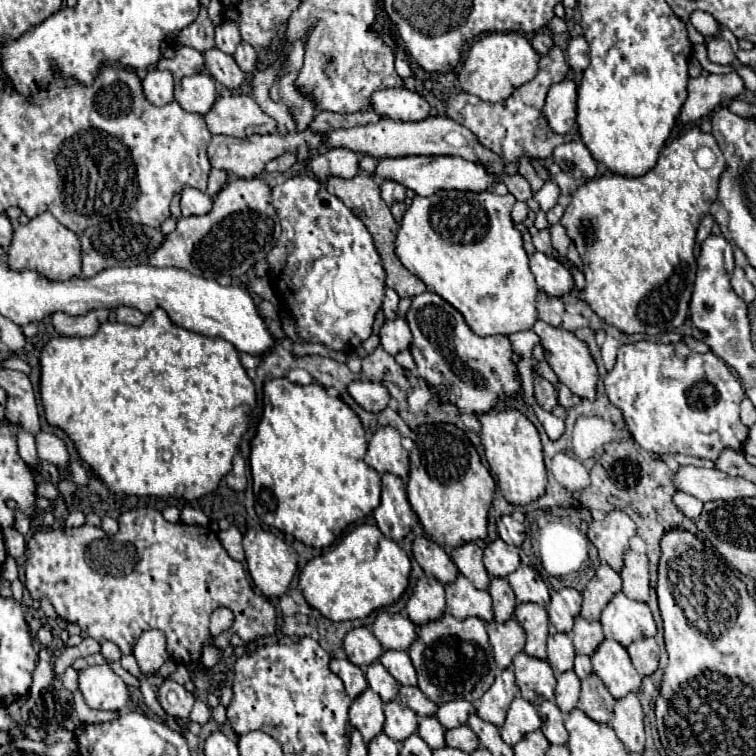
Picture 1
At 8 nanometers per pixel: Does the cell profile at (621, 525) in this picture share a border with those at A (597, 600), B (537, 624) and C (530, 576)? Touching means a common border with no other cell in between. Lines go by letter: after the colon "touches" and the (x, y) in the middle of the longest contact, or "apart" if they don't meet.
A: touches (609, 565)
B: apart
C: apart

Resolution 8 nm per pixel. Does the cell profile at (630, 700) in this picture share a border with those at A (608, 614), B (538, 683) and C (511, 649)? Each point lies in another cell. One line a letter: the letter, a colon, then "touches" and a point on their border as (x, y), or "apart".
A: apart
B: apart
C: apart

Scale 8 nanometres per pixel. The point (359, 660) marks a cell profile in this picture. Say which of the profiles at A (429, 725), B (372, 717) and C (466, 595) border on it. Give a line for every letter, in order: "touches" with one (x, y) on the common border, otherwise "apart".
A: apart
B: apart
C: apart

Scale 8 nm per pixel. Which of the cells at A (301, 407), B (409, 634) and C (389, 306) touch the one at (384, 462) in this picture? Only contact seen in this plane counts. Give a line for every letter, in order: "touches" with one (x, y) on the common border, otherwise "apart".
A: touches (366, 462)
B: apart
C: apart

